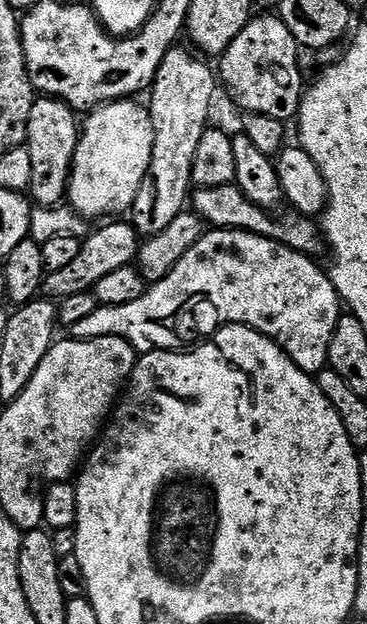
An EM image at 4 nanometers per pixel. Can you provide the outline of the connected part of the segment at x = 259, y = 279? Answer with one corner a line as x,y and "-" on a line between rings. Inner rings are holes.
215,229
203,232
202,238
192,246
184,255
184,259
180,259
180,263
176,263
176,267
172,267
172,271
168,271
168,275
164,275
164,279
153,282
147,288
144,295
140,295
140,299
135,299
132,303
124,303
123,305
104,305
96,311
92,311
92,315
88,315
88,319
80,319
80,323
72,326
72,333
77,340
91,341
97,337
119,337
124,339
131,347
134,348
135,354
156,353
159,351
182,351
191,344
190,336
195,333
198,339
206,339
218,332
224,325
246,325
250,329
255,329
257,333
262,333
270,340
274,341
281,349
291,357
297,365
306,373
317,375
327,368
330,360
330,344
332,343
332,335
336,331
336,323
338,318
343,316
344,306
339,298
336,287
330,281
330,274
325,268
318,266
319,262
313,257
306,257
303,253
297,253
295,249
289,249
288,246
280,244
279,241
272,241
269,237
262,237
258,233
246,233
242,229

